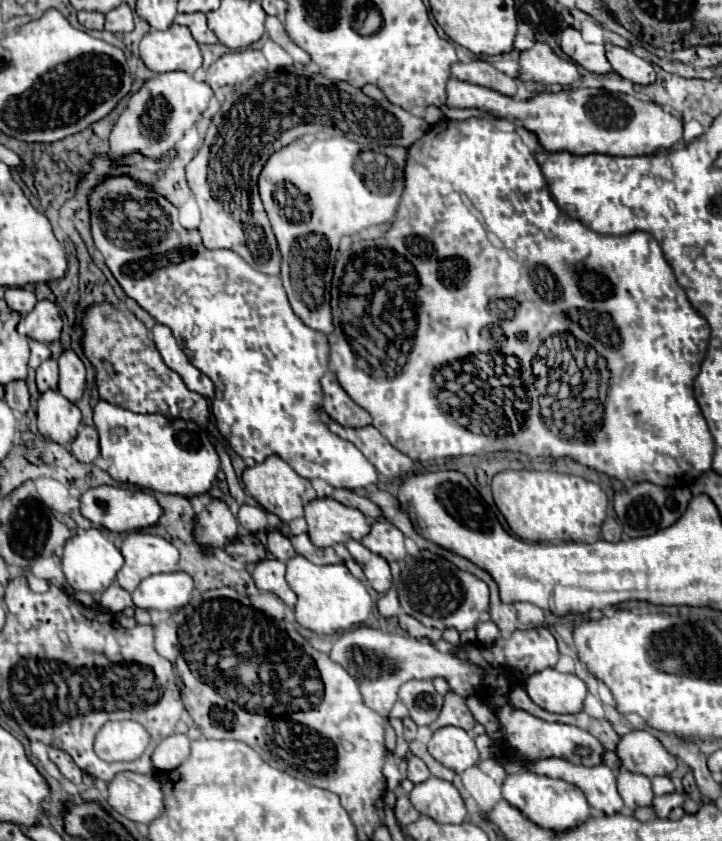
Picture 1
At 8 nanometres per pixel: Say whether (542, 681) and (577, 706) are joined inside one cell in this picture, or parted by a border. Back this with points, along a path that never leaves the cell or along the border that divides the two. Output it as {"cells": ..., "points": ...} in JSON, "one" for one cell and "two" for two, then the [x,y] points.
{"cells":"one","points":[[550,683]]}

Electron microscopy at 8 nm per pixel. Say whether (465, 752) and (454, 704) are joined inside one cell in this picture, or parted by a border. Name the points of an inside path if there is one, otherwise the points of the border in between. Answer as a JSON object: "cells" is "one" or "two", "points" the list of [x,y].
{"cells":"two","points":[[431,731],[435,731],[437,730],[437,728],[443,728],[443,726],[458,726],[463,728],[463,730],[471,732]]}

